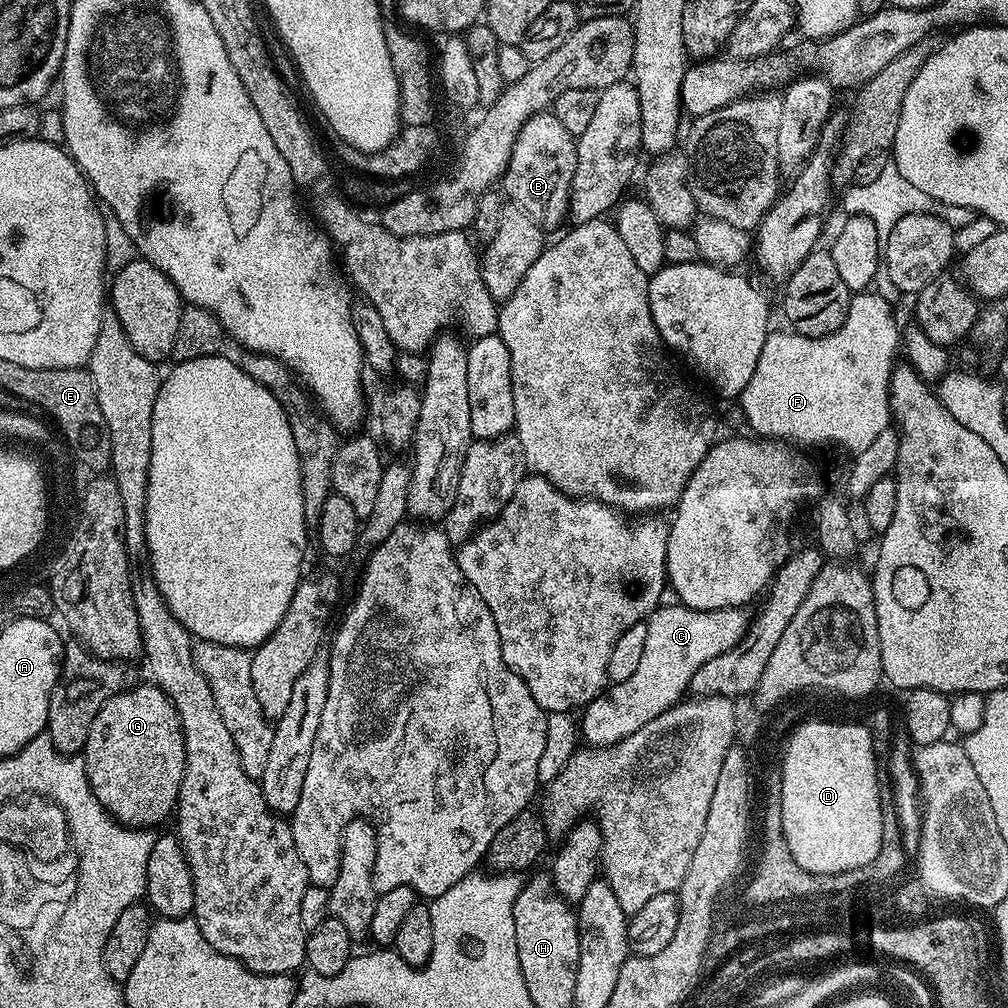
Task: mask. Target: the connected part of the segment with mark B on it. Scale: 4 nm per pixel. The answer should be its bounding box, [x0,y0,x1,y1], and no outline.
[502,111,576,229]

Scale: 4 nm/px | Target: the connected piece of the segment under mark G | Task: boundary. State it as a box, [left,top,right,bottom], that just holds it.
[82,683,186,830]

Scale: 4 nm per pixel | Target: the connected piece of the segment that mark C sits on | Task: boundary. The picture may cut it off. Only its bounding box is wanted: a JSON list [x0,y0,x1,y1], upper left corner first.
[578,603,750,748]

